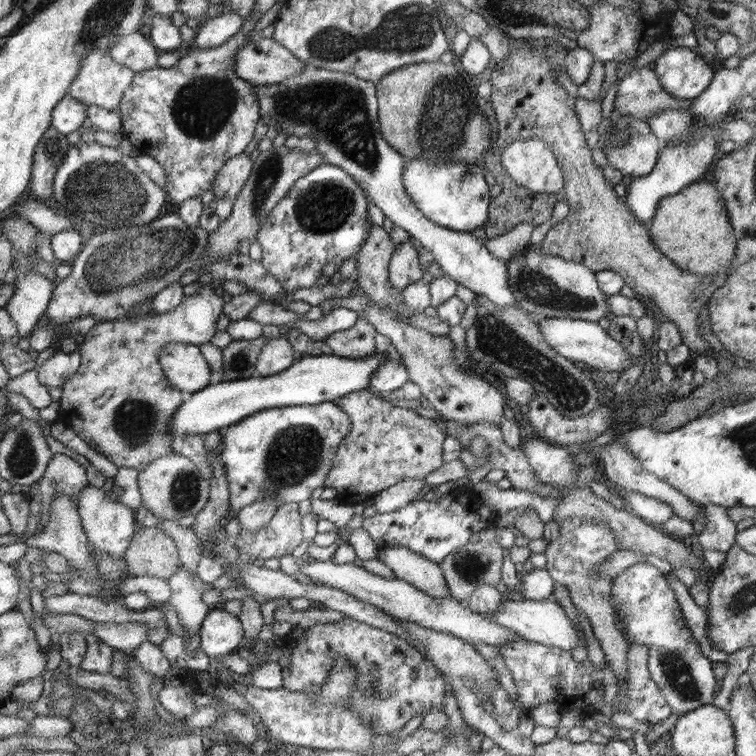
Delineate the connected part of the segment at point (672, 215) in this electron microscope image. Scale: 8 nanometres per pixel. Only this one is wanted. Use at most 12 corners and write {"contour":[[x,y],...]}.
{"contour":[[716,185],[664,197],[649,237],[682,270],[732,266],[736,236]]}

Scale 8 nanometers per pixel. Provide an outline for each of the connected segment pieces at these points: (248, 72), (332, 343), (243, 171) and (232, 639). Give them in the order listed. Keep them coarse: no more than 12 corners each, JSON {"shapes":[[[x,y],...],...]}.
{"shapes":[[[273,38],[242,46],[234,71],[256,87],[309,67]],[[363,316],[325,339],[332,354],[379,353],[378,329]],[[244,153],[225,162],[213,182],[215,198],[232,201],[252,176]],[[220,606],[201,625],[201,650],[216,662],[244,638],[244,624]]]}

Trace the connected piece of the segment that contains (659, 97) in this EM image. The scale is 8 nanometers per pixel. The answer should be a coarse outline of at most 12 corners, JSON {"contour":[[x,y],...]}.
{"contour":[[651,66],[618,82],[614,111],[646,119],[663,110],[689,110],[662,89]]}

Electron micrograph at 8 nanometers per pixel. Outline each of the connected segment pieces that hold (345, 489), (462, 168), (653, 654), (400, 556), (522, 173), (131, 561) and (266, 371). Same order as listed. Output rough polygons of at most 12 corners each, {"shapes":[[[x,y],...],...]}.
{"shapes":[[[366,389],[325,488],[365,504],[444,464],[446,434]],[[405,161],[426,218],[472,233],[489,220],[480,166]],[[630,566],[611,600],[649,646],[650,678],[679,716],[712,704],[712,661],[658,568]],[[402,546],[378,560],[434,598],[451,596],[439,564]],[[516,140],[502,166],[518,186],[557,194],[562,167],[544,140]],[[138,528],[125,554],[127,575],[168,580],[180,569],[174,540]],[[283,334],[268,338],[257,358],[257,374],[288,370],[294,352]]]}

